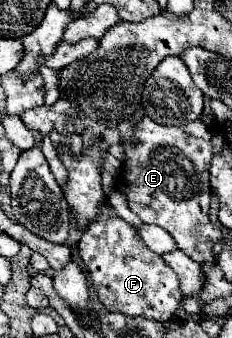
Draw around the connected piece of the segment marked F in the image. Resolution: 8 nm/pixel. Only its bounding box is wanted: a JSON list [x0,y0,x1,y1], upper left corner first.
[78,207,182,322]

